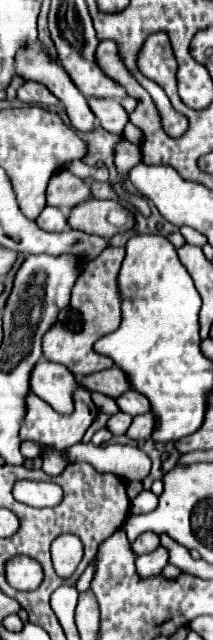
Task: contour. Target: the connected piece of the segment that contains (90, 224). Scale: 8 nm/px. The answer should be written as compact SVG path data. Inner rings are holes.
M85 200L71 210L67 224L85 234L111 238L117 232L131 230L135 220L131 212L113 200Z

